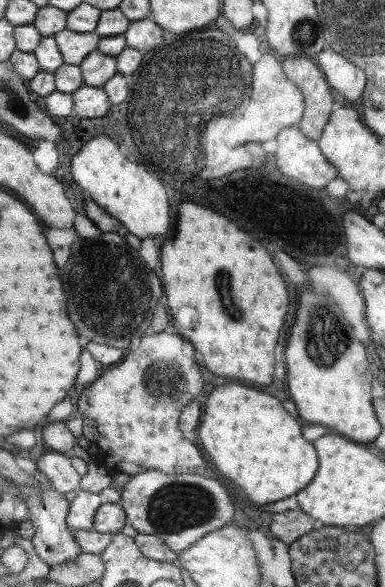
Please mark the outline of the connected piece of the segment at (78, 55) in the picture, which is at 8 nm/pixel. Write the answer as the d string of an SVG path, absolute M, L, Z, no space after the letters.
M63 30L52 36L55 38L59 52L65 64L77 66L93 51L98 50L102 38L95 32L78 34L71 30Z

